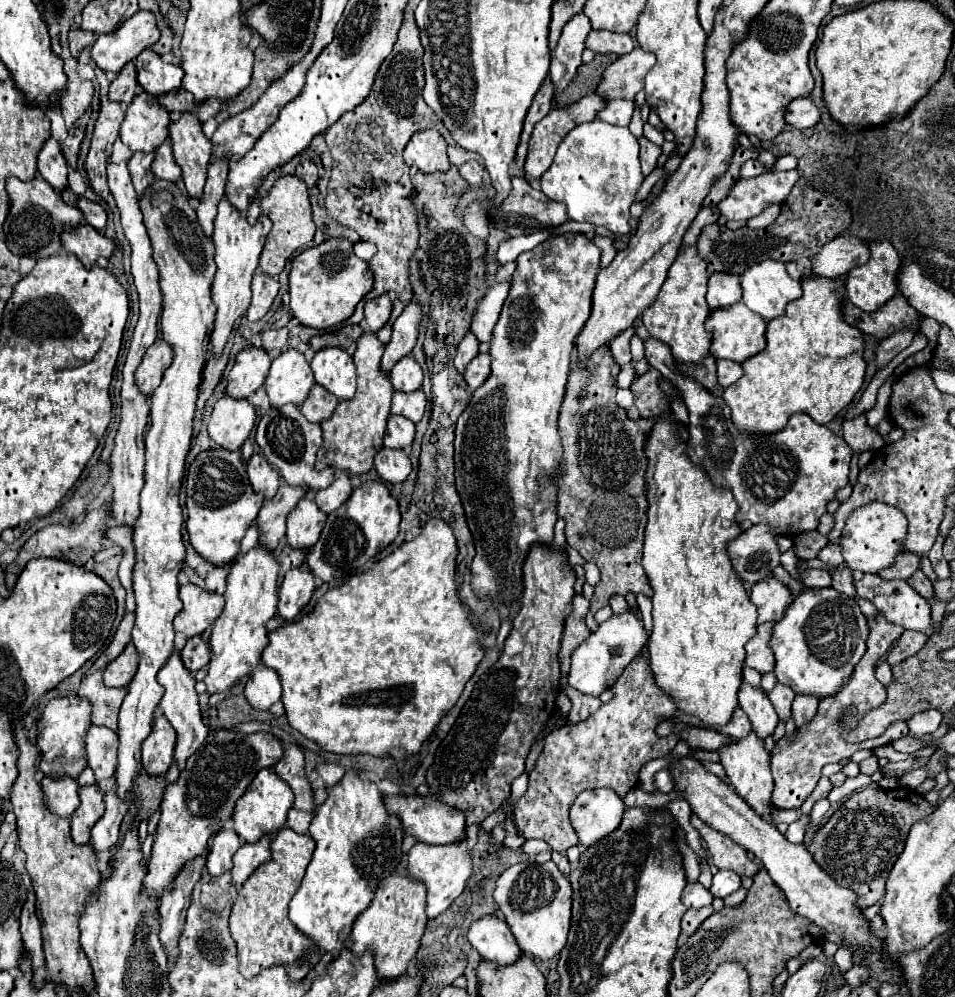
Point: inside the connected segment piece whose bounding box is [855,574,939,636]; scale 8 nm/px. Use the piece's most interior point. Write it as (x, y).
(895, 599)

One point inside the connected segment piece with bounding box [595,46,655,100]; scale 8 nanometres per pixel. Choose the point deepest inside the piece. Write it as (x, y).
(624, 78)

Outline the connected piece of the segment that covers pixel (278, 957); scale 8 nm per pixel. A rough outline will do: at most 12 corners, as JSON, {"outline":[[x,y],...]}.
{"outline":[[291,828],[239,888],[229,928],[245,978],[303,980],[321,950],[287,918],[315,844]]}

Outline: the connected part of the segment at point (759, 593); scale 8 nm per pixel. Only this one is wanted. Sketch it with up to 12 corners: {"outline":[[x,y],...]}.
{"outline":[[767,578],[751,590],[757,624],[779,622],[791,592]]}

